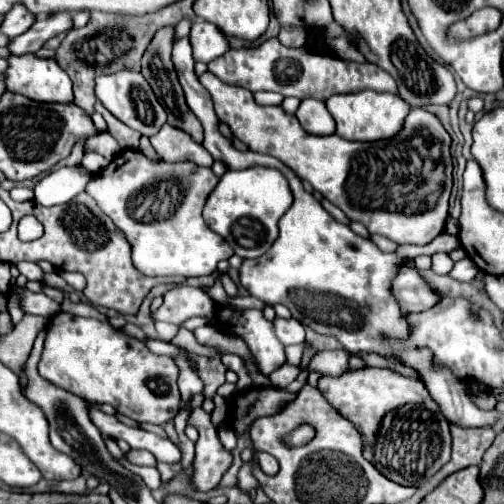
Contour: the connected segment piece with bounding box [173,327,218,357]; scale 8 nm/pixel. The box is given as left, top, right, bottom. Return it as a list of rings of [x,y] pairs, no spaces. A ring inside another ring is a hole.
[[[183,327],[180,328],[178,334],[173,339],[173,344],[196,355],[214,357],[218,353],[214,347],[199,344],[193,333]]]

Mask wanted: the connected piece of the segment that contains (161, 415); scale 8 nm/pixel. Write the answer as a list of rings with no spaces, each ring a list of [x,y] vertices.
[[[63,311],[53,317],[53,324],[50,325],[50,331],[47,331],[43,355],[39,361],[39,375],[55,383],[57,387],[79,395],[89,403],[109,403],[115,407],[117,413],[123,413],[137,423],[147,421],[163,425],[171,421],[181,409],[181,397],[177,389],[179,369],[173,359],[151,353],[139,339],[129,337],[127,333],[113,329],[107,321],[99,321],[93,317],[73,317]]]

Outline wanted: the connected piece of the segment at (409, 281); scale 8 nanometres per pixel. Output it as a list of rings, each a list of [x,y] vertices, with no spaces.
[[[401,267],[393,283],[393,295],[399,299],[399,305],[407,313],[427,311],[441,299],[441,295],[429,287],[429,283],[419,275],[415,267]]]

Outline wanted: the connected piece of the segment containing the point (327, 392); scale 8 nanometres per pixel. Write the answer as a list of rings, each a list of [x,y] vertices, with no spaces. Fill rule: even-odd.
[[[363,367],[349,369],[339,377],[323,375],[319,391],[357,427],[363,435],[363,457],[387,479],[405,487],[417,487],[449,461],[449,423],[419,379],[405,377],[393,369]]]

